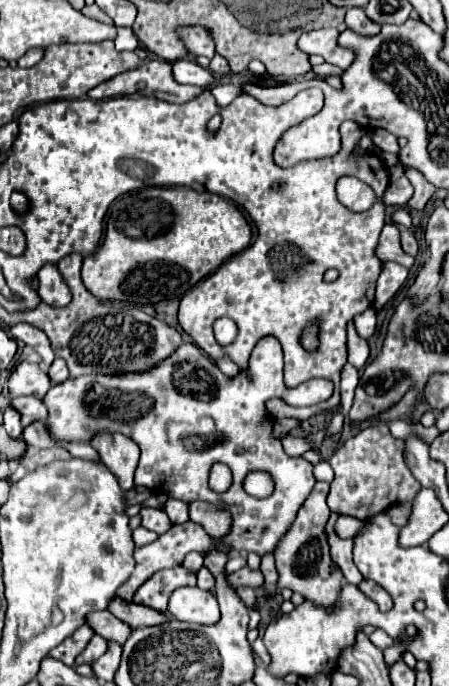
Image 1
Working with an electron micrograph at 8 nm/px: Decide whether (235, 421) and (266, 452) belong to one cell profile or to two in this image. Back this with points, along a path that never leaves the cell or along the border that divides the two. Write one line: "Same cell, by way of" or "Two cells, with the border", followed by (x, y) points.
Same cell, by way of (266, 445)

